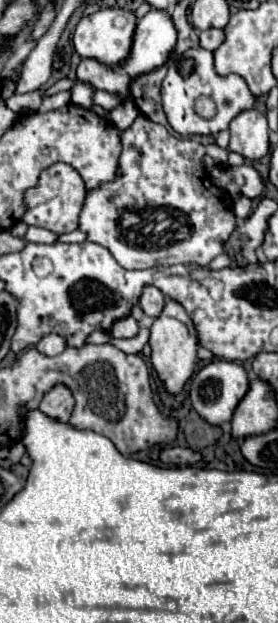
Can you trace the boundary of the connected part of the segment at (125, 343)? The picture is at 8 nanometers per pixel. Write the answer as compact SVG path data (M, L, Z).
M142 326L140 332L138 332L138 336L128 338L128 340L116 340L116 338L112 338L112 344L116 348L120 348L122 352L126 352L126 354L138 354L142 350L142 346L148 343L148 336L150 336L150 330L146 326Z

